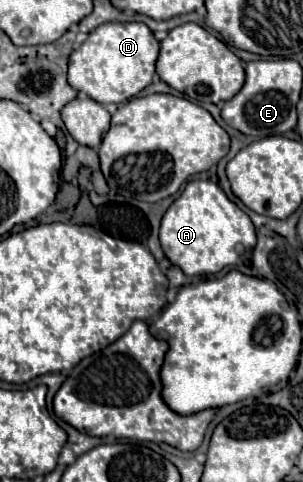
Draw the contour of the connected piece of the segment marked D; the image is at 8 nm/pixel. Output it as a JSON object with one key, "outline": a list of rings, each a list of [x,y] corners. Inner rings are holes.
{"outline":[[[104,23],[90,31],[68,63],[68,83],[98,103],[124,103],[150,85],[160,49],[144,23]]]}

